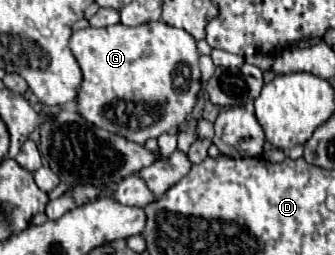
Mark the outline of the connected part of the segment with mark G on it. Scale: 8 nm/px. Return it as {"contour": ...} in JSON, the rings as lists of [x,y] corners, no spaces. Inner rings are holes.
{"contour":[[[162,21],[126,27],[122,23],[72,33],[70,49],[82,69],[78,111],[86,121],[144,145],[150,137],[178,131],[192,113],[200,91],[194,37]]]}

